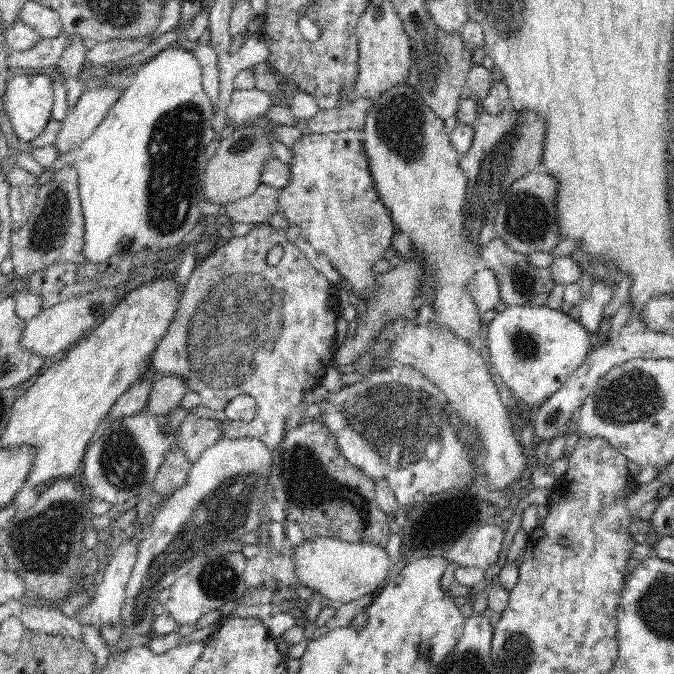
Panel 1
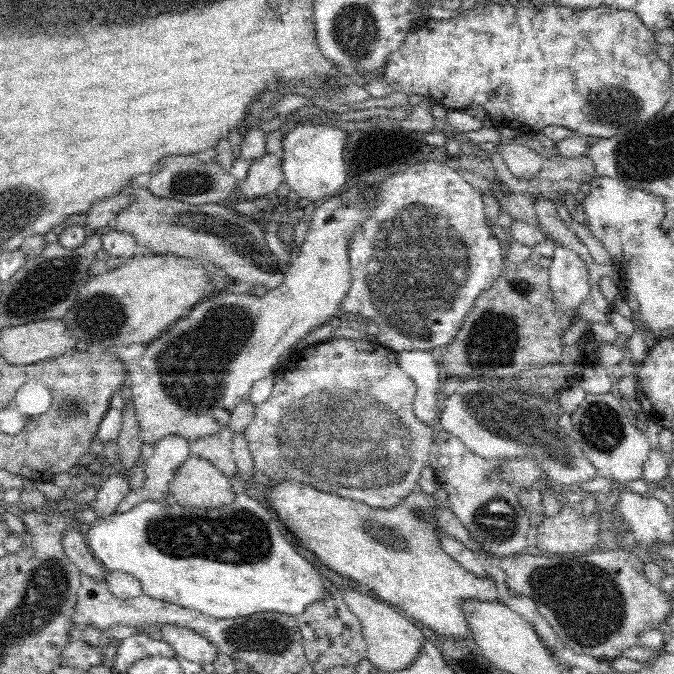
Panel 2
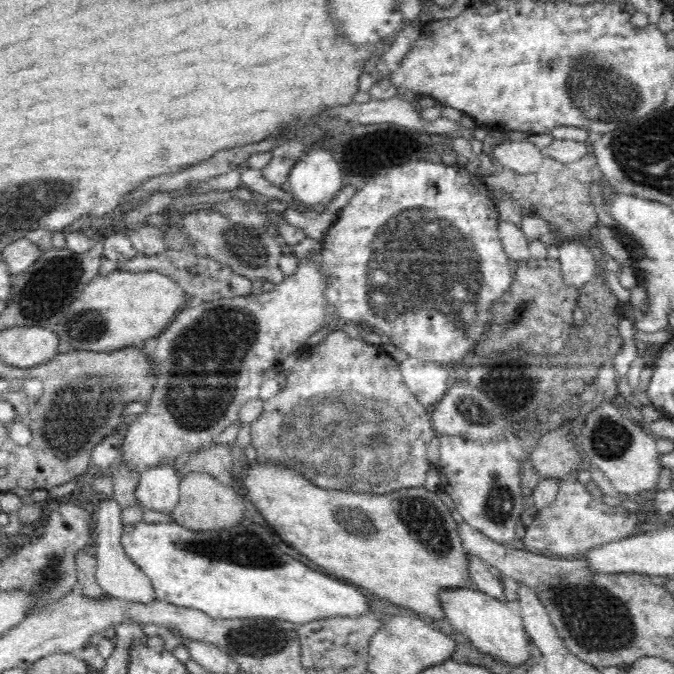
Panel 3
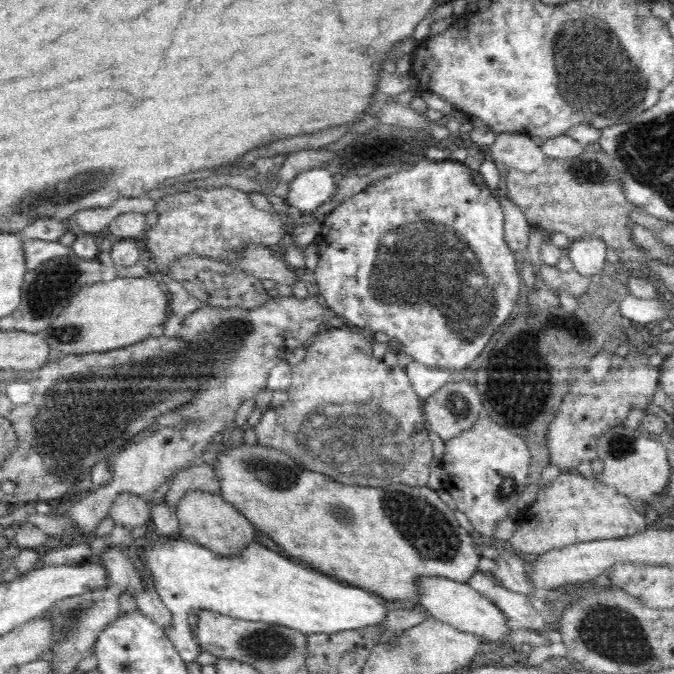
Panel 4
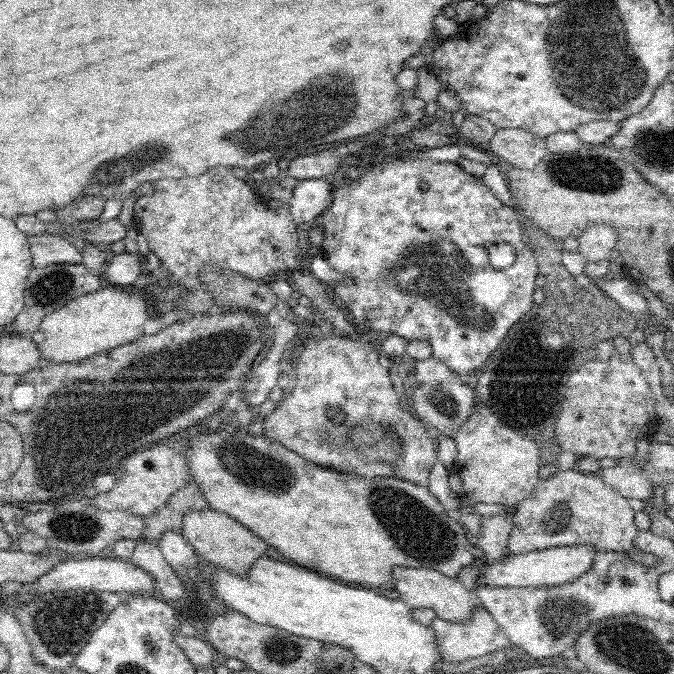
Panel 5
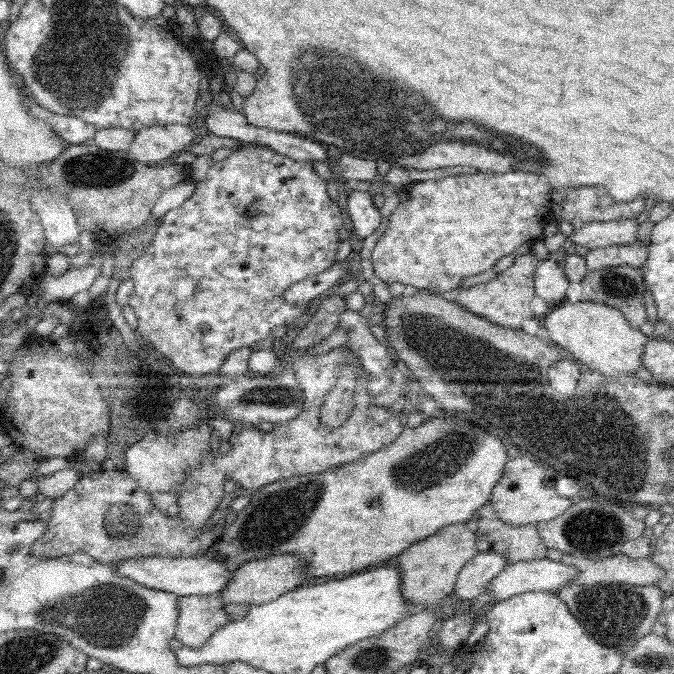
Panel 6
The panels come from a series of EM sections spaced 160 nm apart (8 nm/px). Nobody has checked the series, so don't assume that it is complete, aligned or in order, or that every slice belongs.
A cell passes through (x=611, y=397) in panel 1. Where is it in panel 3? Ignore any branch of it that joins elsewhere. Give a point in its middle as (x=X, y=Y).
(x=369, y=16)

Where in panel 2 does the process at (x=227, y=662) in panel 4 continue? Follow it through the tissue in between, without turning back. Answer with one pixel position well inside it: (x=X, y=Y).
(x=186, y=642)

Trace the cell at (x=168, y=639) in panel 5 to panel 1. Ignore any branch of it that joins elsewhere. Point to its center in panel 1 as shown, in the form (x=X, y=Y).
(x=29, y=99)

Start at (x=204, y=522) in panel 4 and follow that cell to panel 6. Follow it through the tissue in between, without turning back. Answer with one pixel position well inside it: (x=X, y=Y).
(x=428, y=570)

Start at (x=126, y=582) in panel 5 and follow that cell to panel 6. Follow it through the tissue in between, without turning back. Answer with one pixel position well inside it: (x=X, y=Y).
(x=544, y=575)

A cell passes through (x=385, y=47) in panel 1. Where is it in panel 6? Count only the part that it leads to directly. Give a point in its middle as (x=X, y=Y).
(x=669, y=361)

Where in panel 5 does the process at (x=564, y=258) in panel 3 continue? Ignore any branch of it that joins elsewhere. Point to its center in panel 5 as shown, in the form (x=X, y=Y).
(x=595, y=243)

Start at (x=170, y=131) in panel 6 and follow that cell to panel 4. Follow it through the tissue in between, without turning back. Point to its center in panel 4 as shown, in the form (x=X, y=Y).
(x=517, y=150)

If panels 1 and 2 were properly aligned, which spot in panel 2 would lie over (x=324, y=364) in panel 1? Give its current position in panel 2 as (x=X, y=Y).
(x=366, y=346)

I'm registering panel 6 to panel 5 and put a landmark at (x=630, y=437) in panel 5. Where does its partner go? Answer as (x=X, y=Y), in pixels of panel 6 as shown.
(x=43, y=437)

